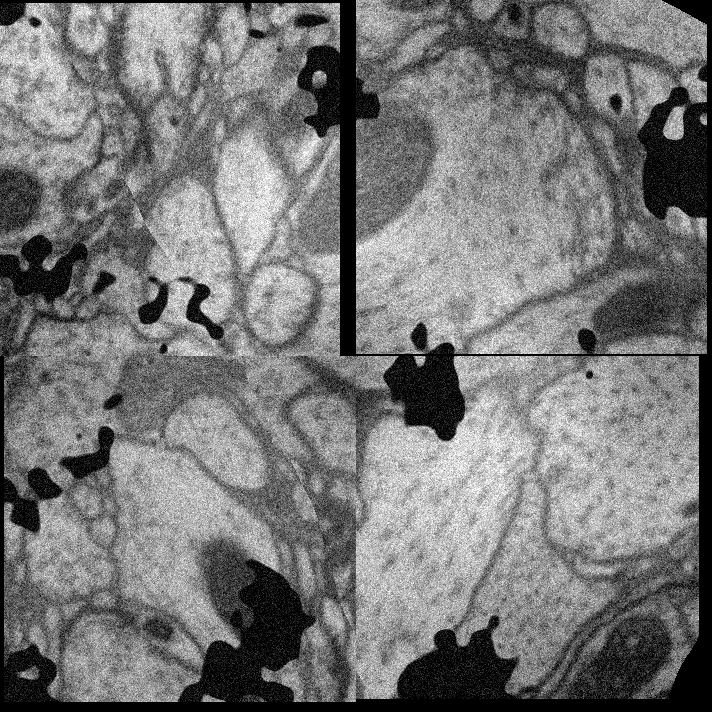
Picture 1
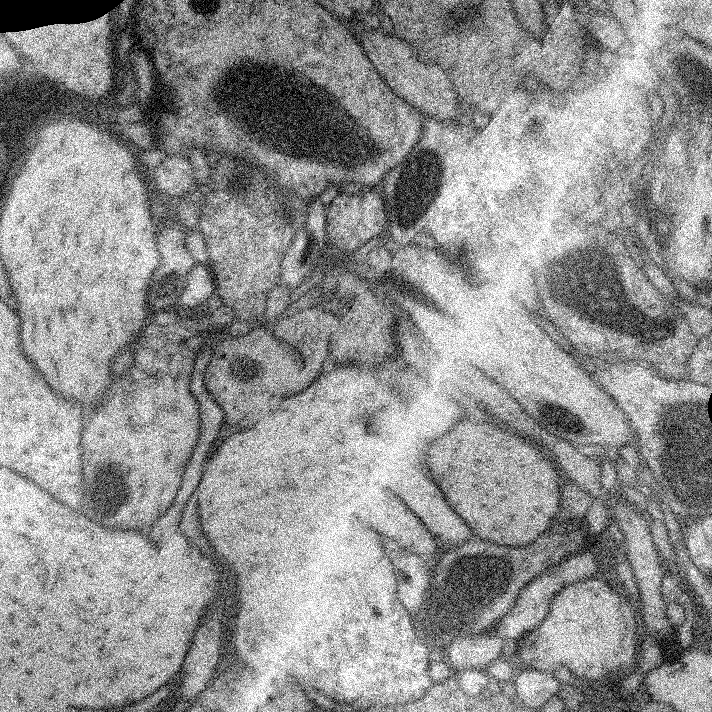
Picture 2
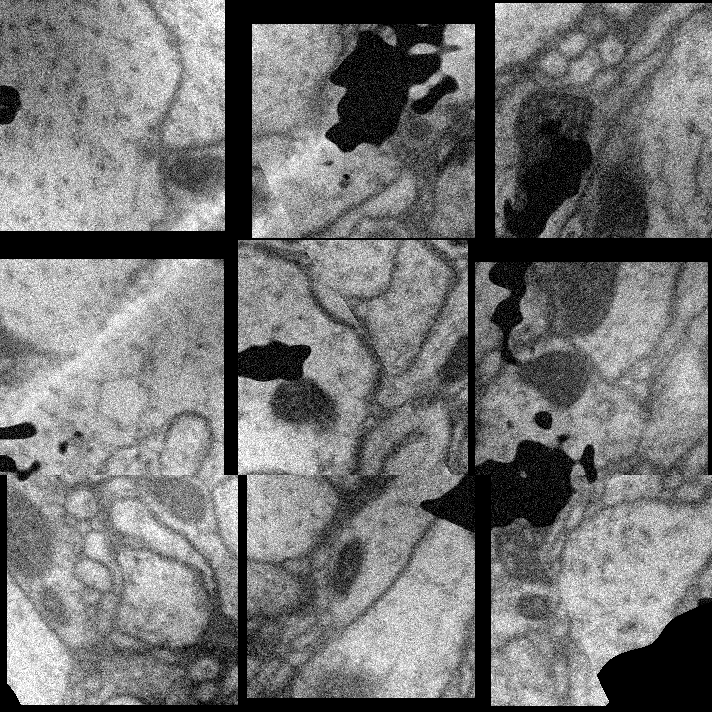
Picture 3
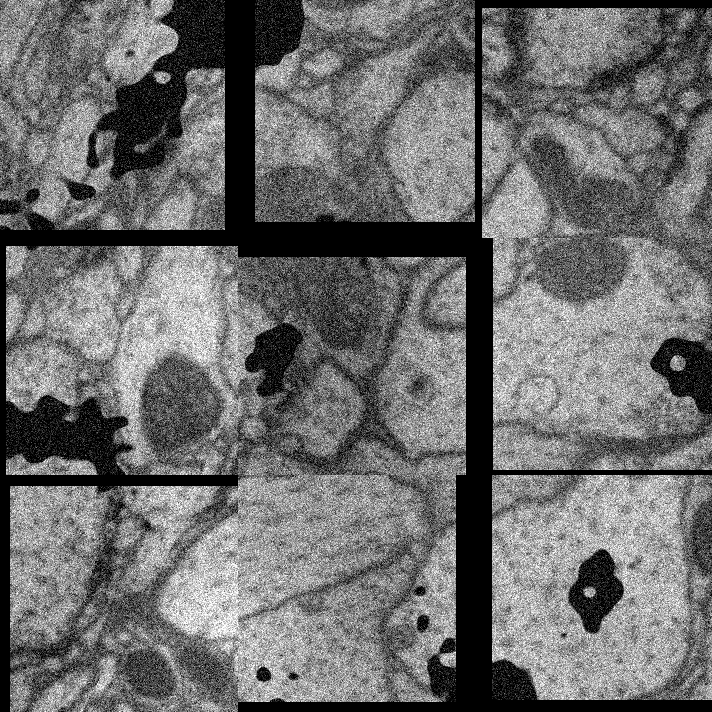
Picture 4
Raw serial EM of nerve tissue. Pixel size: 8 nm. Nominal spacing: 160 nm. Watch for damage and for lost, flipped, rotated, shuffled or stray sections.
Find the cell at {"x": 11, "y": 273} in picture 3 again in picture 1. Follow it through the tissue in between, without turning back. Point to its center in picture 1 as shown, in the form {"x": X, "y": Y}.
{"x": 648, "y": 436}

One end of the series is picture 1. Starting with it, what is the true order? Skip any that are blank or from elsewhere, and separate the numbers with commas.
1, 4, 2, 3

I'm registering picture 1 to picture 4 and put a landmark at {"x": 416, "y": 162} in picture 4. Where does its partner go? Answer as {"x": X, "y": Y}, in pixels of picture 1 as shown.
{"x": 174, "y": 308}

